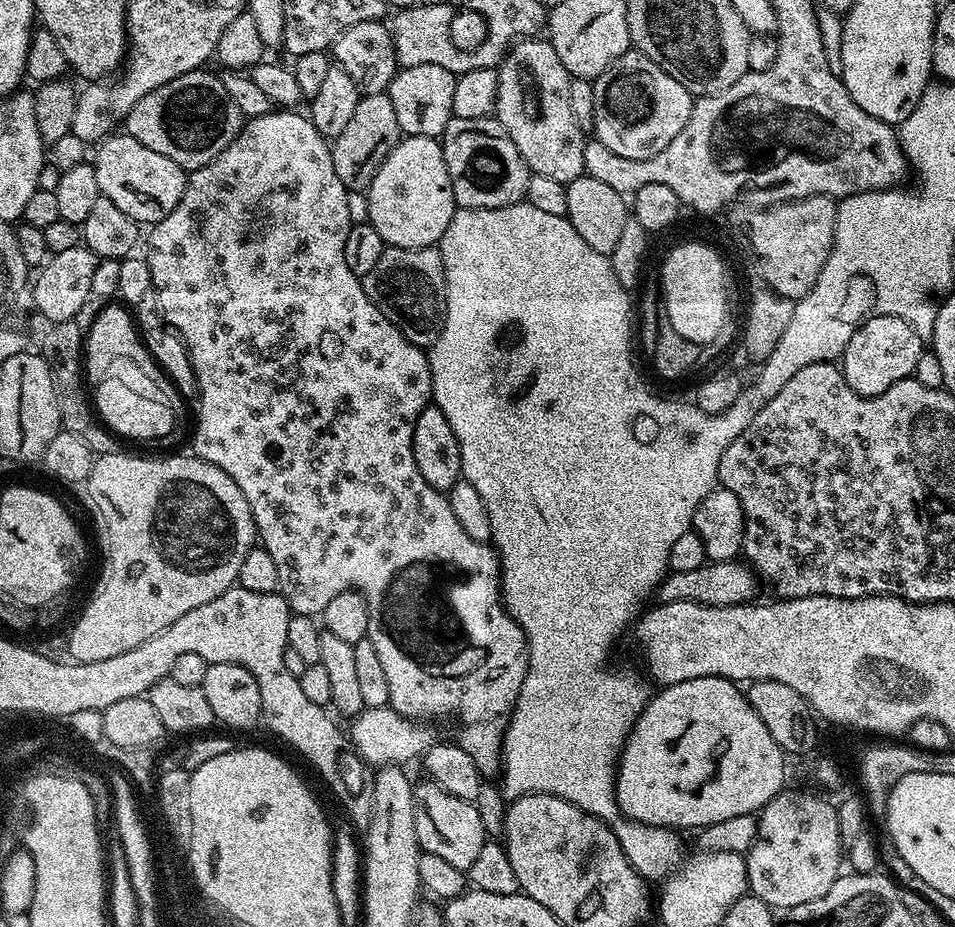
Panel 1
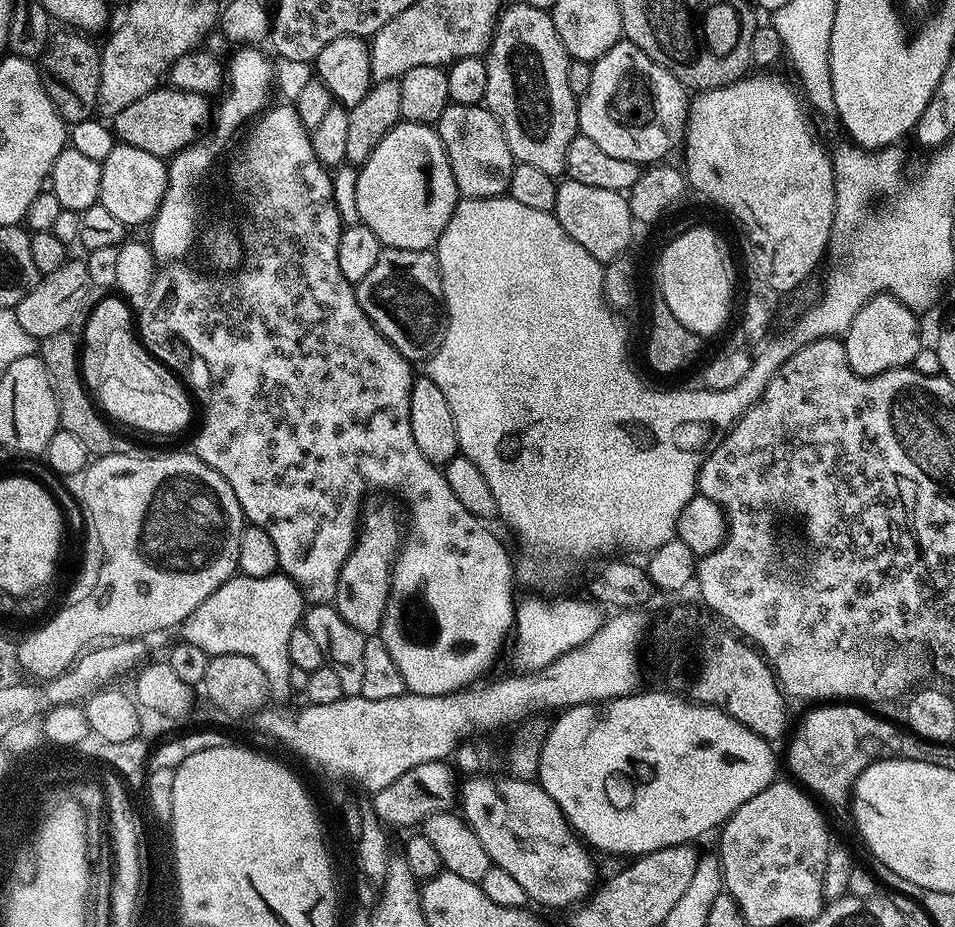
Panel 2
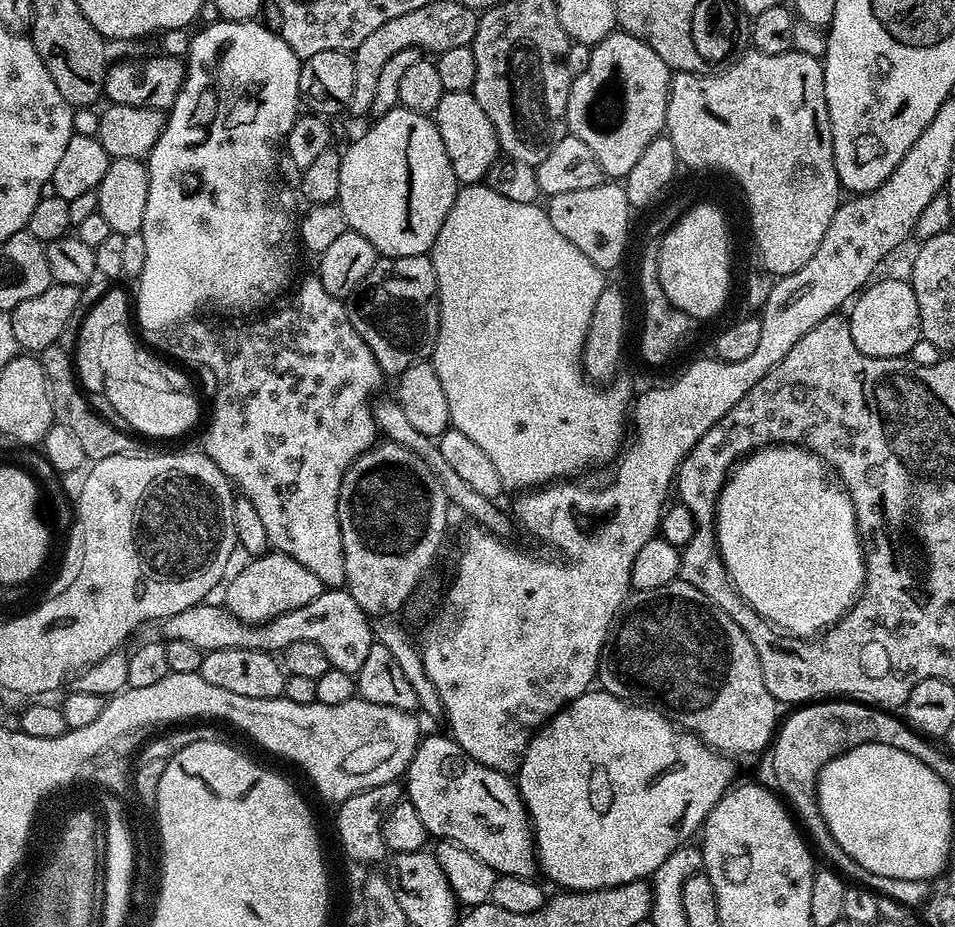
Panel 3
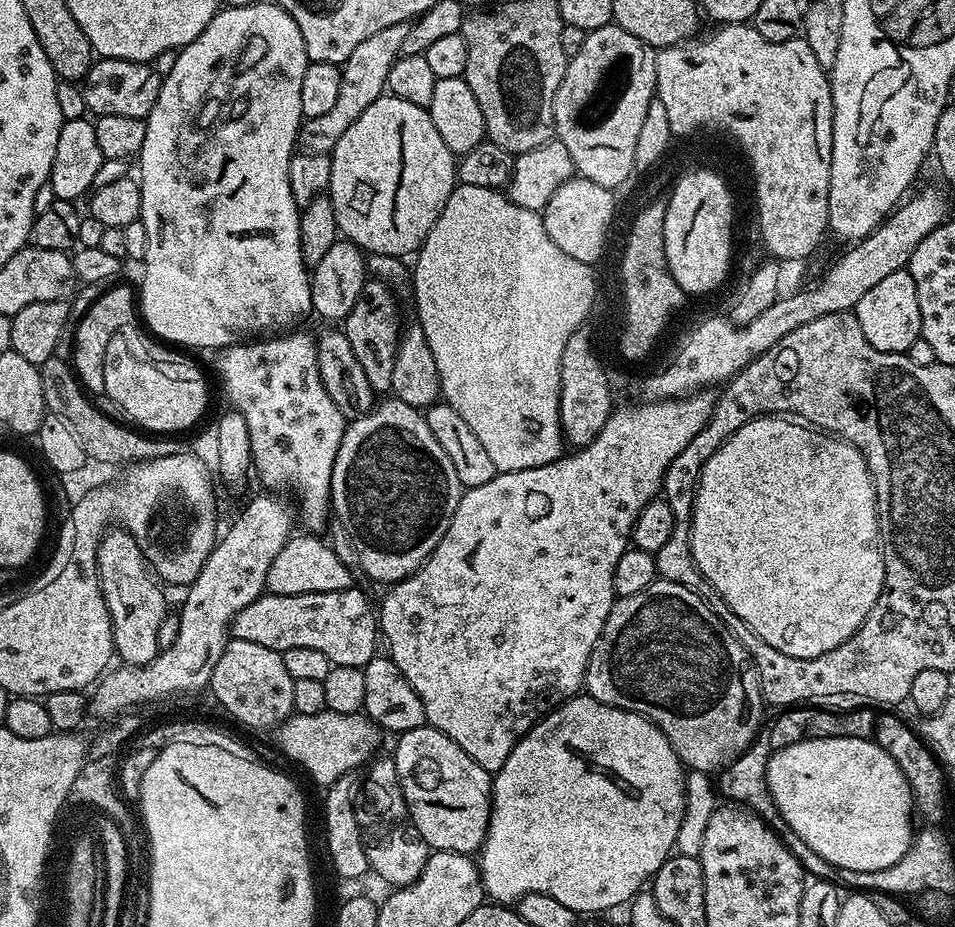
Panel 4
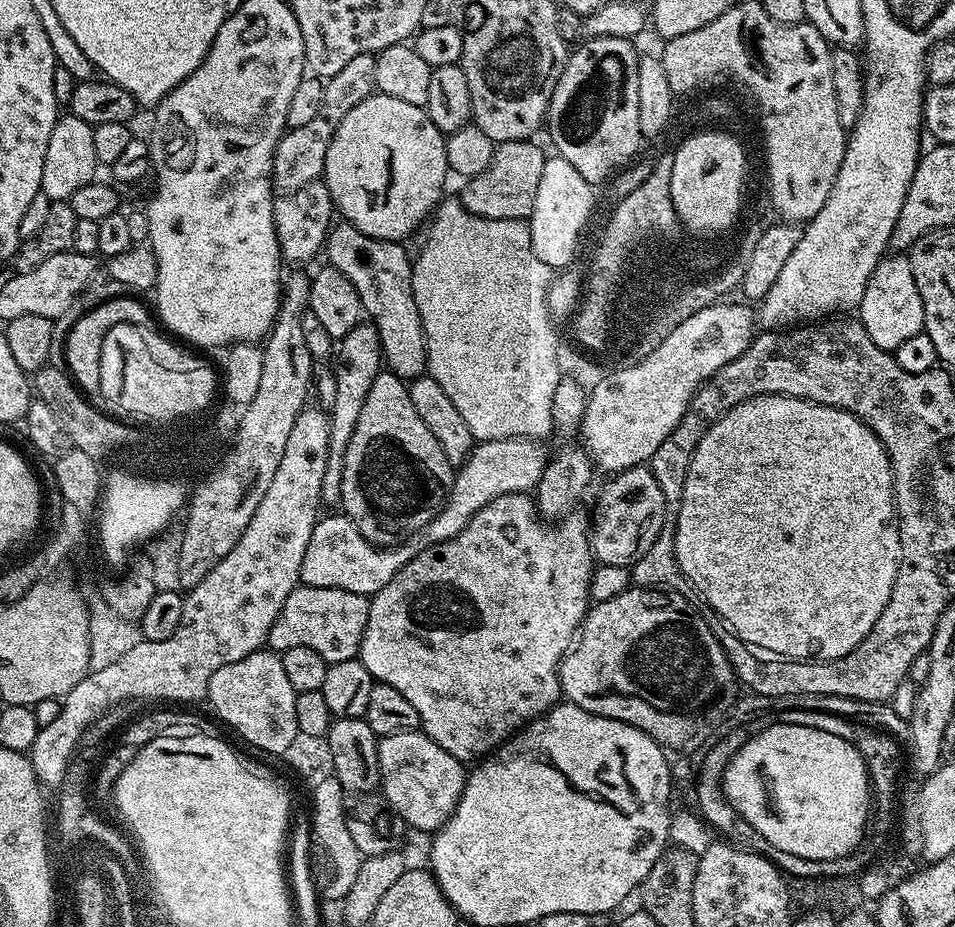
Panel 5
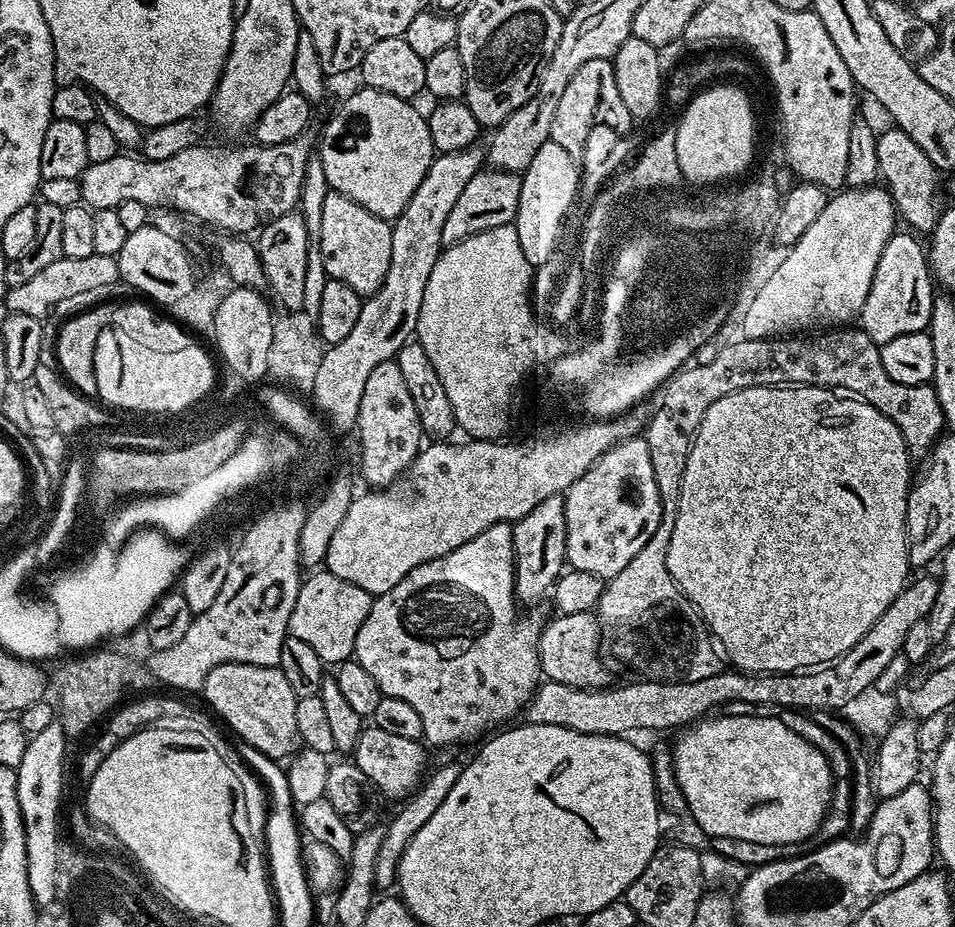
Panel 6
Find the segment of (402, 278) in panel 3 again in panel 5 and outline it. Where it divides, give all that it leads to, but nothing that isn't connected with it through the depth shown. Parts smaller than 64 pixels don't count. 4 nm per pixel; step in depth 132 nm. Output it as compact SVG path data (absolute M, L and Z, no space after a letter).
M361 322L350 330L350 334L339 337L336 360L336 389L332 392L332 408L328 417L330 426L330 450L326 458L326 474L322 474L321 503L325 506L339 505L342 494L342 466L346 458L346 448L350 446L350 434L354 434L354 426L358 426L358 414L362 414L362 406L366 403L366 394L370 394L370 386L374 386L374 378L382 370L382 353L380 335L376 325Z

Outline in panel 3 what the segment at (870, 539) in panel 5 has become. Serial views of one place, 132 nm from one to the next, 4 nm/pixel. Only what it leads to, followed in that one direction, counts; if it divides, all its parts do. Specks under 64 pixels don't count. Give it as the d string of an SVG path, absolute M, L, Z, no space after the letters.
M774 444L767 448L757 448L751 456L739 461L728 473L724 485L720 488L720 497L716 499L715 521L716 545L736 592L756 611L756 615L769 620L773 629L781 633L801 638L819 637L850 611L861 588L864 587L866 548L862 543L860 530L856 526L856 507L852 505L852 497L833 479L828 465L813 452L801 448L799 444Z

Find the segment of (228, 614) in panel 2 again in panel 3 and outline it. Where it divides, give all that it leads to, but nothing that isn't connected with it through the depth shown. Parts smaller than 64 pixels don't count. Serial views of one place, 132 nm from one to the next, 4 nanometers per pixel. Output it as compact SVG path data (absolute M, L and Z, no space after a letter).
M269 550L262 556L249 559L249 564L233 578L227 581L223 589L223 607L234 613L240 620L247 624L267 624L279 621L282 614L290 610L298 610L298 606L306 606L306 602L314 602L326 591L323 582L317 575L310 574L302 562L294 562L284 552Z

